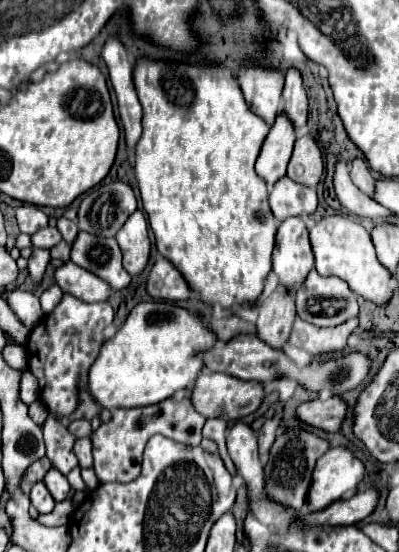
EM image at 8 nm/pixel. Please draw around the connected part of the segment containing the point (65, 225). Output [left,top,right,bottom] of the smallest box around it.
[57,217,79,245]

